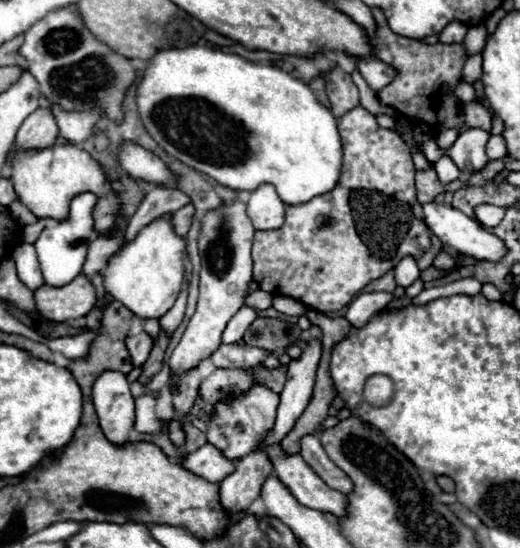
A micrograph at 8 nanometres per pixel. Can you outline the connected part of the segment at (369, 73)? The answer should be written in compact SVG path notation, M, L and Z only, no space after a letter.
M356 60L360 74L372 88L372 92L380 92L384 86L388 86L396 78L396 70L382 60Z

